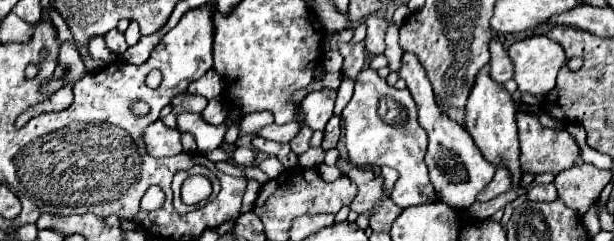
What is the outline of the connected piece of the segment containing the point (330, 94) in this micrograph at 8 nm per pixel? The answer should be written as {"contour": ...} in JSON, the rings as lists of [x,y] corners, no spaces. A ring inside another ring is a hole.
{"contour":[[[321,90],[321,92],[311,92],[303,100],[305,122],[313,130],[325,130],[325,124],[333,116],[335,98],[337,98],[337,90]]]}

